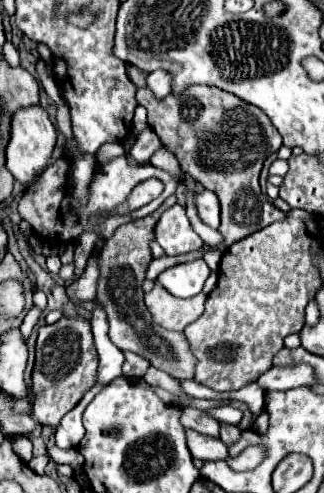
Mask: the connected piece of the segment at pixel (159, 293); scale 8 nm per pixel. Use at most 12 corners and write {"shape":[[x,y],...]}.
{"shape":[[155,281],[145,305],[155,323],[183,331],[203,313],[207,295],[173,297]]}

